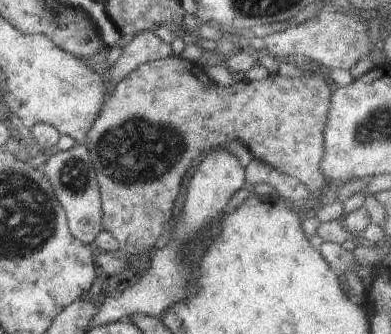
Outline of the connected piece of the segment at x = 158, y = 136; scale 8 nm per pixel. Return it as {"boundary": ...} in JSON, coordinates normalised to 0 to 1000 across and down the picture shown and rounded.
{"boundary":[[[448,165],[358,195],[281,269],[253,362],[223,392],[220,437],[243,500],[261,608],[261,686],[299,716],[307,760],[371,763],[399,743],[430,680],[468,527],[494,482],[509,482],[519,452],[578,443],[598,416],[616,422],[662,482],[760,530],[808,596],[836,551],[816,494],[826,476],[826,386],[849,284],[841,260],[834,231],[811,216],[772,219],[762,234],[701,219],[678,240],[627,237],[560,260],[535,237],[519,201]]]}

